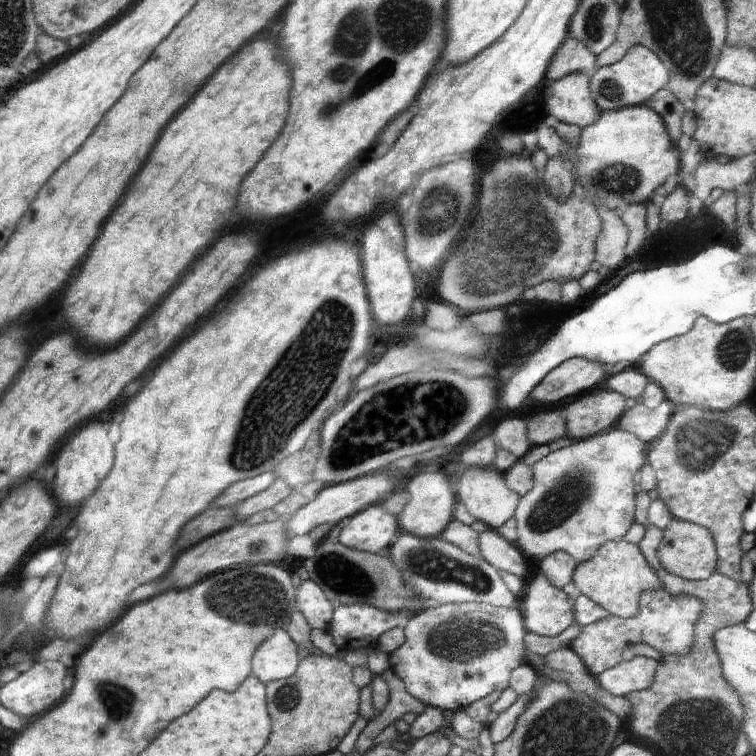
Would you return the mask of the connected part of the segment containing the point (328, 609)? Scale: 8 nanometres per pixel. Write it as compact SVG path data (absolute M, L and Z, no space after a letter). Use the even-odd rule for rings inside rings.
M310 579L304 580L298 588L298 611L306 617L310 629L327 630L336 605L328 601L324 592Z

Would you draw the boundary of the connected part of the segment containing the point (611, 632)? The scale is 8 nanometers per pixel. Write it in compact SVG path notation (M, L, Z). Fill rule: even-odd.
M668 590L649 591L641 600L642 611L632 618L607 616L582 628L571 650L584 662L592 676L619 664L626 645L646 643L663 654L687 655L694 648L696 624L707 605L695 597L672 597Z

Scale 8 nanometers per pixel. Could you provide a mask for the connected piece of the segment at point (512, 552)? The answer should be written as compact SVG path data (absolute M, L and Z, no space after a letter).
M488 529L480 536L479 550L482 559L500 571L509 572L524 580L528 564L523 554L515 547L515 544L508 543L493 529Z

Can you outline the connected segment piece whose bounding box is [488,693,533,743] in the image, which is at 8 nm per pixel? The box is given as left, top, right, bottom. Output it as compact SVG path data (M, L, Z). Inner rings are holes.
M533 694L518 695L516 701L496 716L496 720L488 725L492 743L502 743L514 734L515 725L520 716L527 711L527 707L533 700Z

